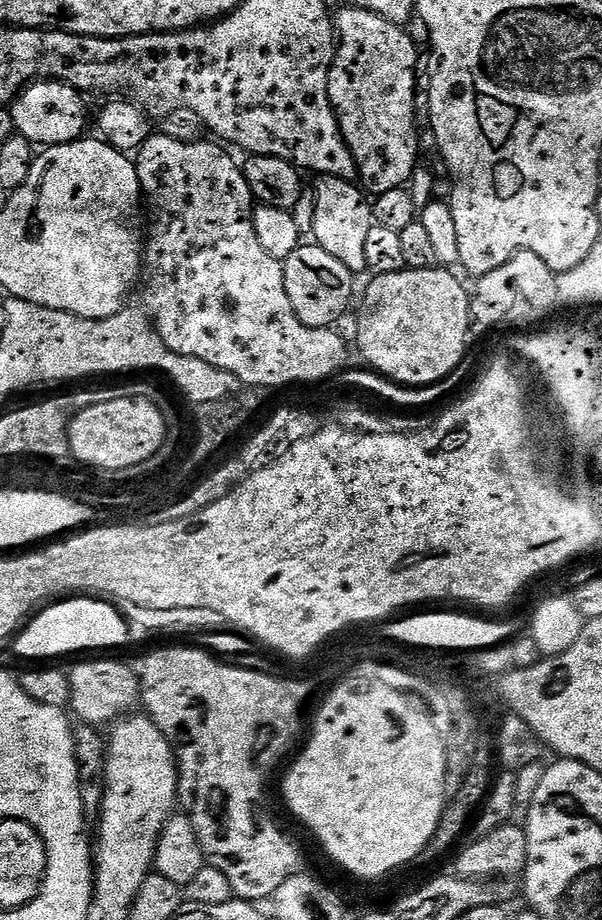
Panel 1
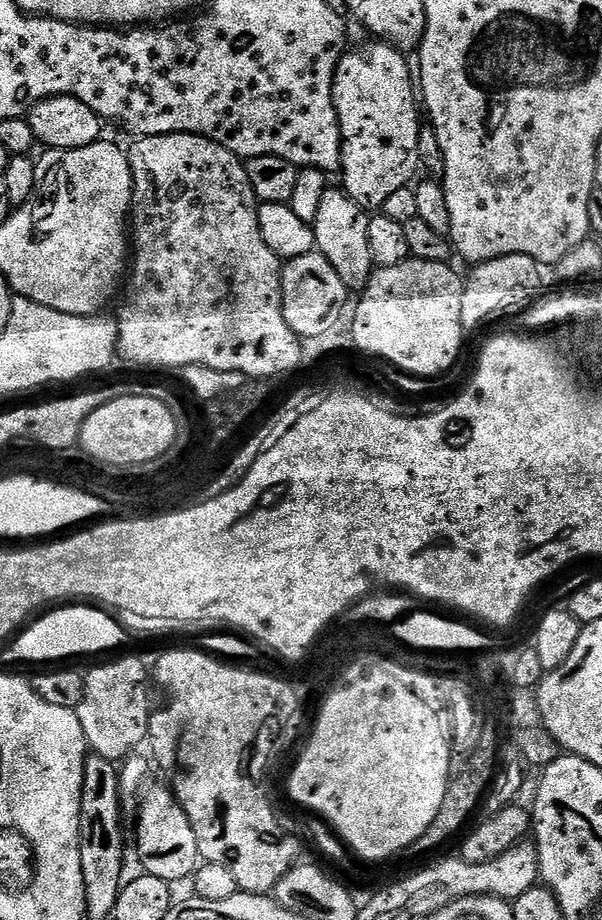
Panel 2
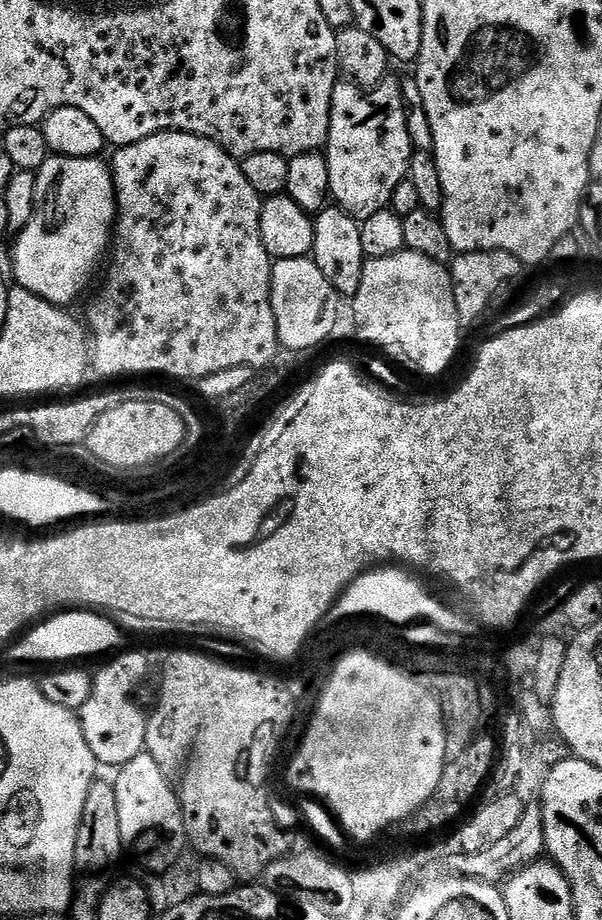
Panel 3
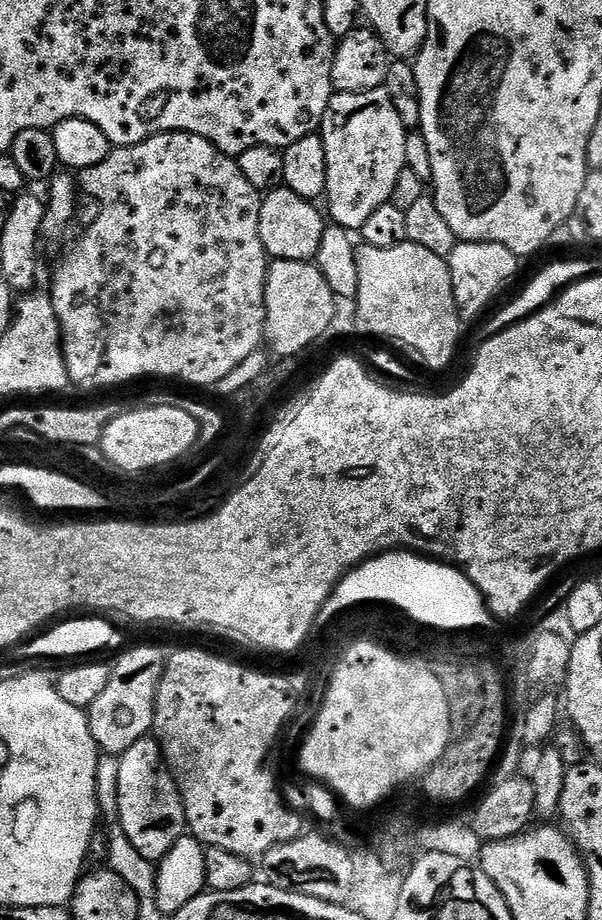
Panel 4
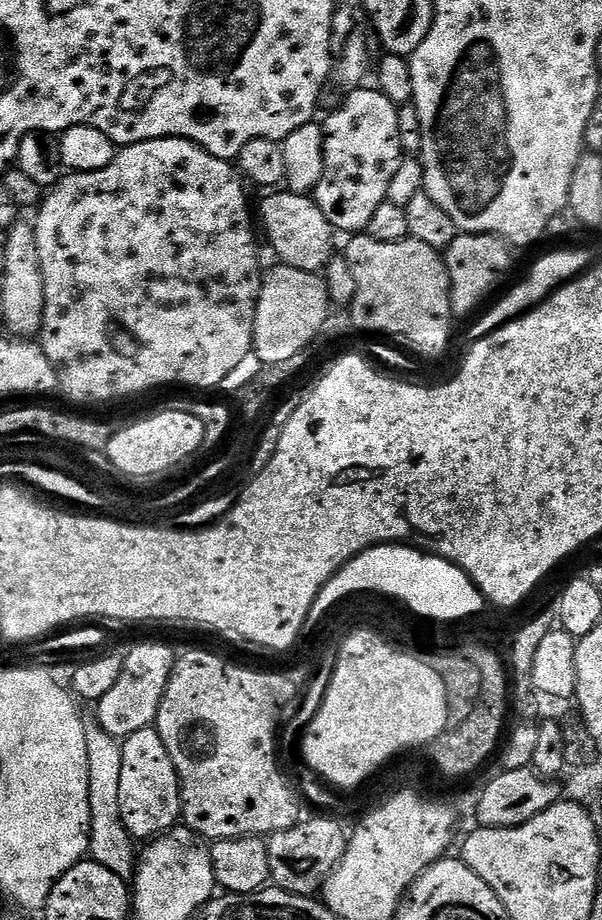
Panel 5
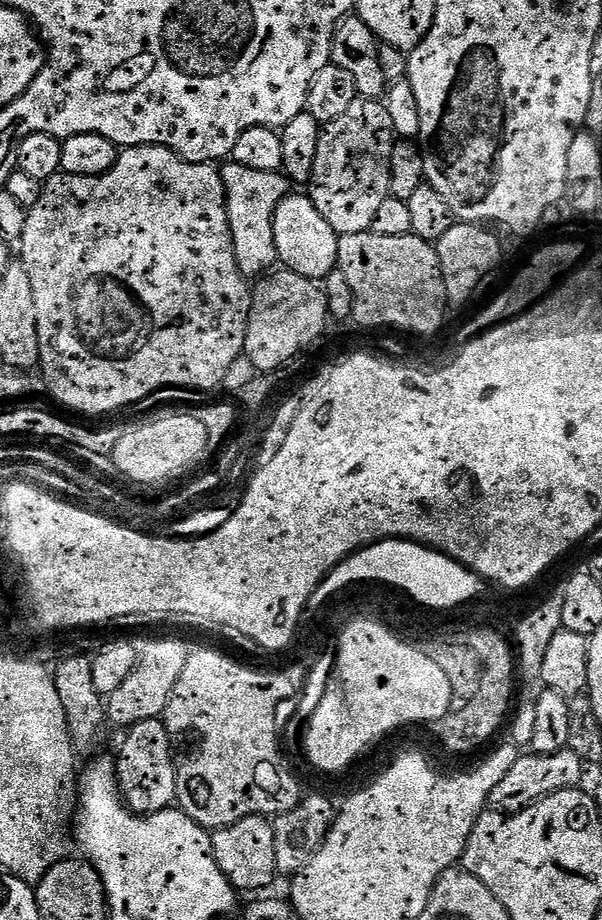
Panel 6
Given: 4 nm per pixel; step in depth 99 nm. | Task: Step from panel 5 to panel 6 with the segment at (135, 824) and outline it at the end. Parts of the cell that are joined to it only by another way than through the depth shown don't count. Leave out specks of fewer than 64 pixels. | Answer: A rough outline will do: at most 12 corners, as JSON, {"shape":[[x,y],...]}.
{"shape":[[163,719],[123,733],[120,794],[149,816],[177,803],[178,756]]}

